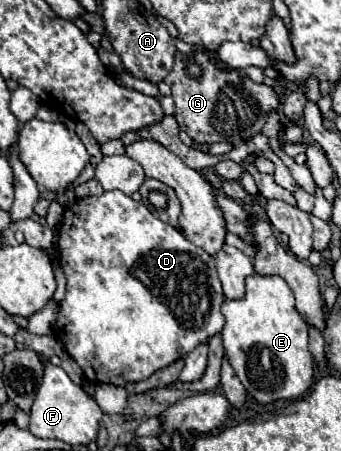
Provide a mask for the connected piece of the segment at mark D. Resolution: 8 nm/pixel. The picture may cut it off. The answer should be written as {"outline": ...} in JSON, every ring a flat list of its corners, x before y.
{"outline":[[106,191,100,197,78,199,64,211,58,235,58,251,60,261,64,261,68,285,54,335,82,367,90,383,126,385,148,379,224,329,224,317,220,313,224,291,214,257,192,245,180,229,154,217,142,201,134,201,122,191]]}

